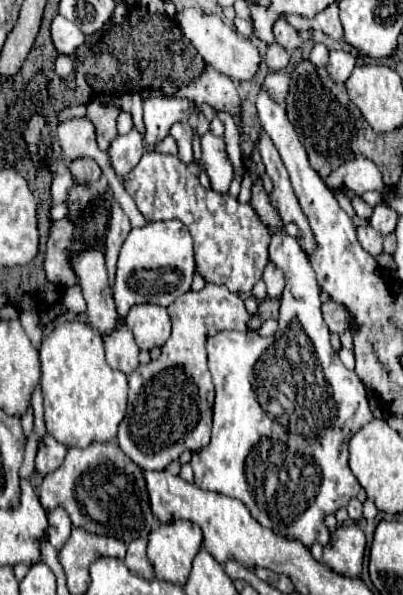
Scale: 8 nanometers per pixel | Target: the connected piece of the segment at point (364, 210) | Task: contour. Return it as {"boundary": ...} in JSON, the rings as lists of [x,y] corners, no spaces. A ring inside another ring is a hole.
{"boundary":[[[352,198],[352,206],[354,206],[354,212],[356,212],[356,216],[358,218],[370,218],[370,214],[372,214],[372,206],[370,204],[366,204],[362,198]]]}

